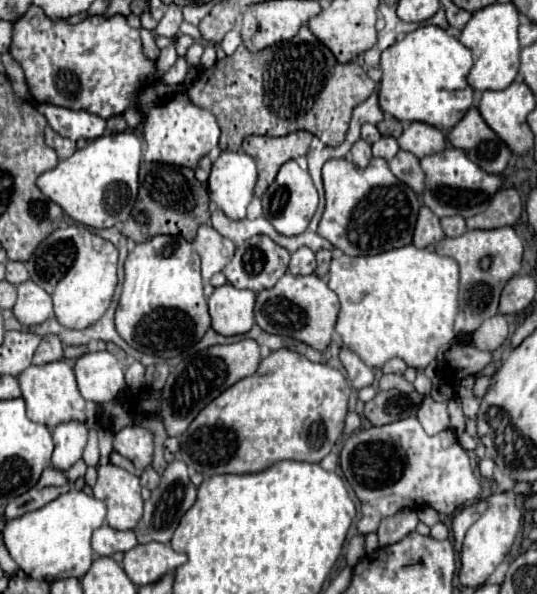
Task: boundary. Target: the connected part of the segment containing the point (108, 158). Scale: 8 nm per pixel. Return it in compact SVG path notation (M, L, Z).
M133 131L109 133L87 141L83 149L59 161L55 169L39 175L37 187L71 219L93 229L107 229L123 223L131 215L139 189L139 163L141 141L137 135Z

